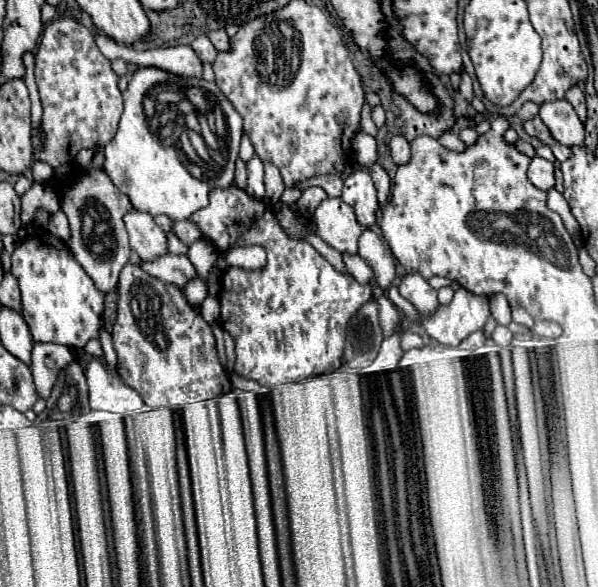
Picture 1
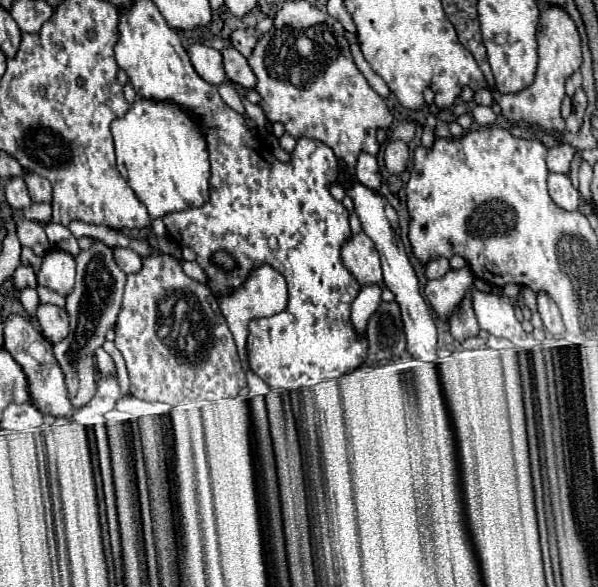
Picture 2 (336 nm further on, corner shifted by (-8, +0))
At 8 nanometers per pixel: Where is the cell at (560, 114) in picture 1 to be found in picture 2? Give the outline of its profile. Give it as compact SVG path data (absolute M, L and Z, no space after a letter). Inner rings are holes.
M563 141L561 147L553 147L547 153L547 167L551 173L569 173L569 165L575 157L575 147L571 147L571 143Z

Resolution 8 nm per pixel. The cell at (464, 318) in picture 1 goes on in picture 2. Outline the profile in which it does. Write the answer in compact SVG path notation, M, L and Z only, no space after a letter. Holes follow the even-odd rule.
M467 293L463 297L463 303L455 309L455 313L449 319L449 327L451 327L451 335L463 343L469 337L475 337L479 333L479 323L475 319L475 311L471 307L471 293Z

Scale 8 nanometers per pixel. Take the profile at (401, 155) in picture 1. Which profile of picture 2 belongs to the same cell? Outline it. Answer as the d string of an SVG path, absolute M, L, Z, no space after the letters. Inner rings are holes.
M391 141L385 147L385 167L389 173L403 173L409 161L409 147L403 141Z

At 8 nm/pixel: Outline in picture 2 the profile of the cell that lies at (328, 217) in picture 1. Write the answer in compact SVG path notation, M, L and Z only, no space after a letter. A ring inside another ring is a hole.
M363 231L345 239L341 247L341 259L355 275L359 285L379 285L383 281L377 249Z

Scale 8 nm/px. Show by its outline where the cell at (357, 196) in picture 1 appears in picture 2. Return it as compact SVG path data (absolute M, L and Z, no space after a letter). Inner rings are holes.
M361 153L357 159L357 173L355 173L357 181L361 185L365 185L371 191L379 191L381 187L381 173L379 173L379 165L377 159L369 153Z

